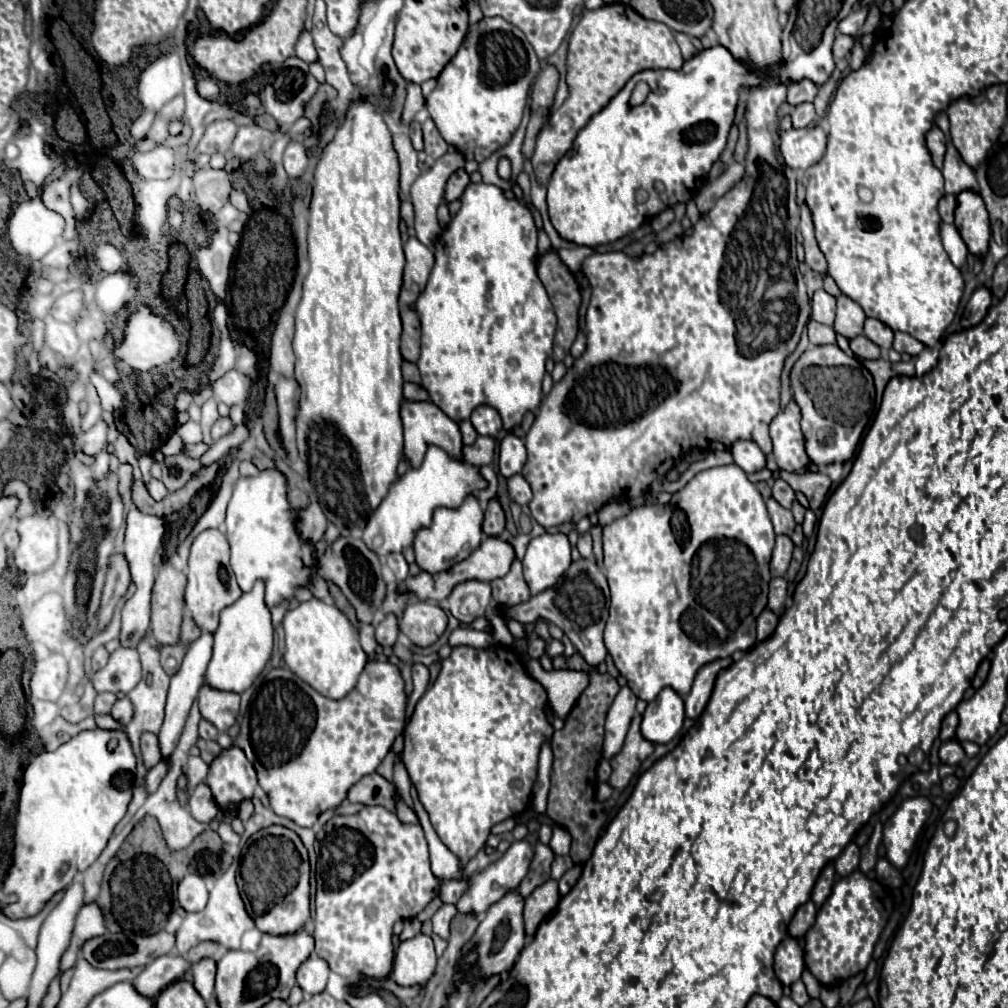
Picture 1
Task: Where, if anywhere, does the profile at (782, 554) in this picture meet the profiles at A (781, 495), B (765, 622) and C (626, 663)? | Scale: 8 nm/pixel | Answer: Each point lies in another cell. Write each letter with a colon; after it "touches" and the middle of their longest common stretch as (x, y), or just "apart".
A: apart
B: apart
C: touches (771, 556)

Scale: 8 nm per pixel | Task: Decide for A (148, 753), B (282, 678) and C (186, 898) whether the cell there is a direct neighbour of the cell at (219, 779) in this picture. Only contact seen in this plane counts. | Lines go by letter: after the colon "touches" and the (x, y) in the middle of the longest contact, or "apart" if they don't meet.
A: apart
B: touches (250, 763)
C: apart

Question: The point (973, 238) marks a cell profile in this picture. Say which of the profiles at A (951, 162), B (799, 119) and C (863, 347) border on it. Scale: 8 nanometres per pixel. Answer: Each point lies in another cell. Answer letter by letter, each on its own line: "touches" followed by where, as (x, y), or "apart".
A: touches (967, 189)
B: apart
C: apart

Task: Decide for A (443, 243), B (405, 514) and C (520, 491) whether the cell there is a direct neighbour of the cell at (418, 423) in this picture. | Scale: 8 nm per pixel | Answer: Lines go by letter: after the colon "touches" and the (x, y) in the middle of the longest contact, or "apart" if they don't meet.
A: touches (443, 411)
B: touches (438, 447)
C: apart

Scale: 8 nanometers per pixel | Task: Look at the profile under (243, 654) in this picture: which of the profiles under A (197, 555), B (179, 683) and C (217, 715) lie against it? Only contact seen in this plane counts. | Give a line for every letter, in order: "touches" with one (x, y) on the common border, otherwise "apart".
A: touches (222, 610)
B: touches (210, 658)
C: touches (222, 690)

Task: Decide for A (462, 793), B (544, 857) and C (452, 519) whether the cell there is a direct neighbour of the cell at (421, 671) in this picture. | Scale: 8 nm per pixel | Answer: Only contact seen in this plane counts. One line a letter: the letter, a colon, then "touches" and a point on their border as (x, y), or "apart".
A: touches (416, 704)
B: apart
C: apart

